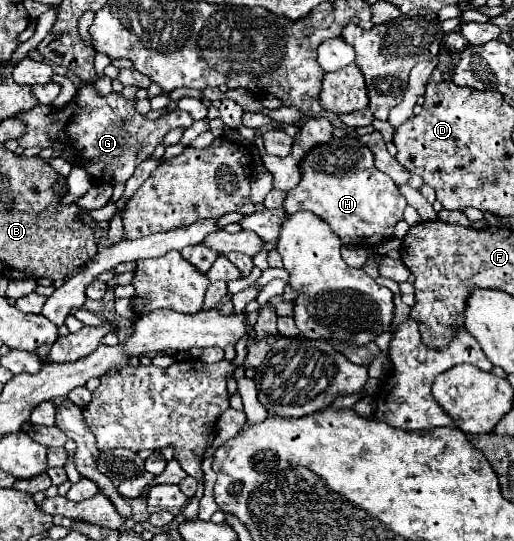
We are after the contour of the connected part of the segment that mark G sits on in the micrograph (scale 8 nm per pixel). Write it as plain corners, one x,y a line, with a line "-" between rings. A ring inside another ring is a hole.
83,85
77,89
75,97
61,109
53,105
37,105
31,111
17,113
27,125
23,137
17,139
19,147
51,147
53,151
71,149
77,151
73,155
73,165
83,167
93,181
103,183
125,183
137,169
137,165
149,159
155,147
163,141
163,137
177,127
191,127
193,119
187,111
175,109
167,117
159,121
151,121
135,109
137,99
125,99
121,93
113,91
109,95
99,95
93,85

